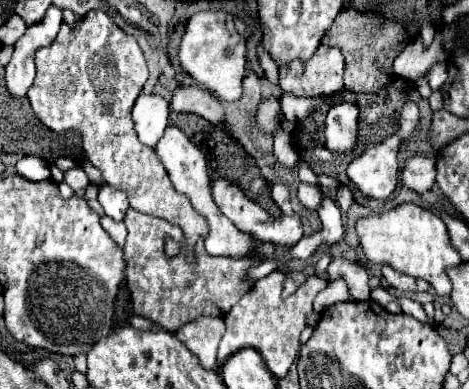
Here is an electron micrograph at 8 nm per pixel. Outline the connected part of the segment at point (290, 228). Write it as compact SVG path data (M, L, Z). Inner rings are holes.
M214 178L210 180L210 192L212 192L212 198L216 202L216 206L220 208L220 212L224 216L228 216L242 232L248 232L252 236L256 236L258 240L262 242L272 242L272 244L278 244L278 246L284 246L284 248L290 248L294 246L300 238L302 238L302 222L300 222L300 216L298 214L292 214L292 216L270 216L266 210L262 210L258 204L254 204L236 184L232 184L230 180L224 180L224 178Z

